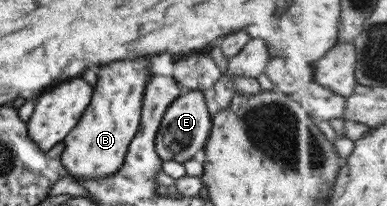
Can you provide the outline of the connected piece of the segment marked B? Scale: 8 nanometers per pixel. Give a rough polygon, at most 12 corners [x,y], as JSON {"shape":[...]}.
{"shape":[[148,60],[106,64],[63,140],[73,179],[123,168]]}

